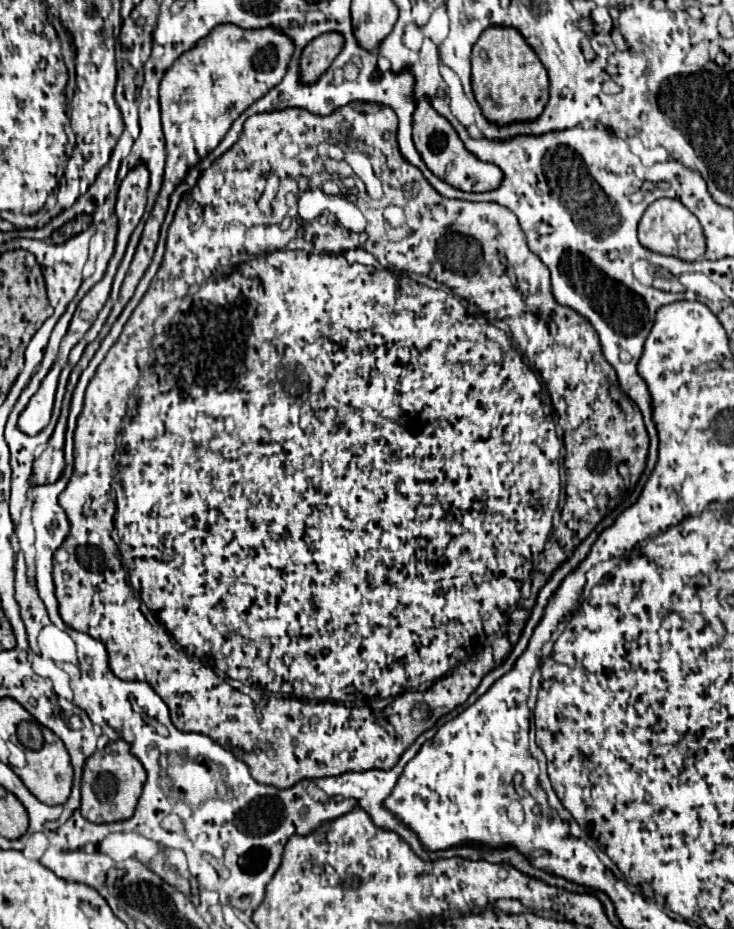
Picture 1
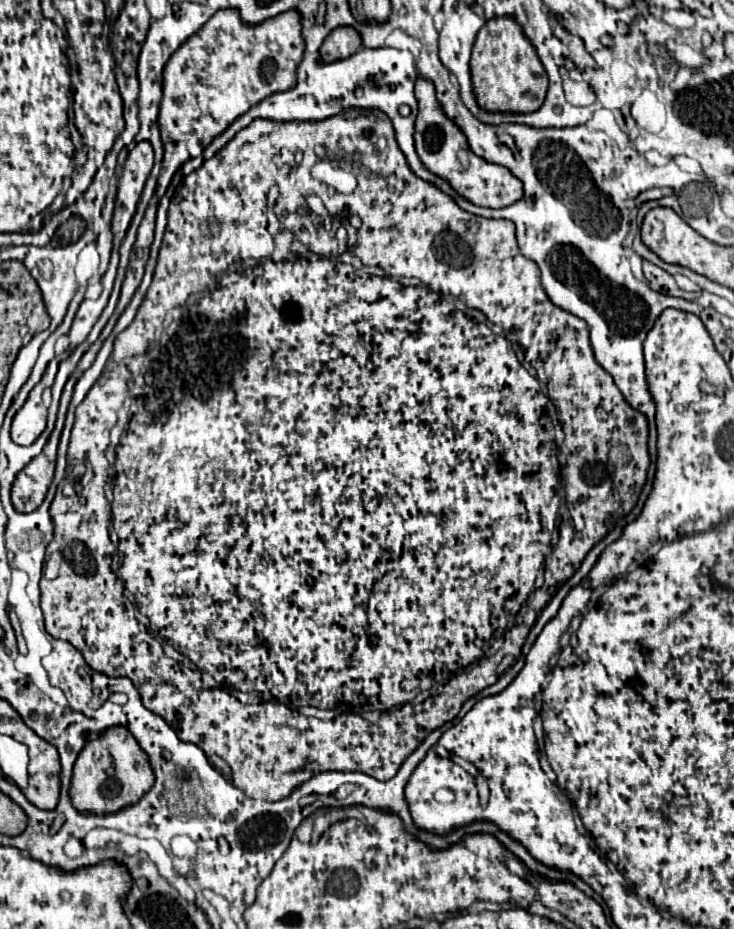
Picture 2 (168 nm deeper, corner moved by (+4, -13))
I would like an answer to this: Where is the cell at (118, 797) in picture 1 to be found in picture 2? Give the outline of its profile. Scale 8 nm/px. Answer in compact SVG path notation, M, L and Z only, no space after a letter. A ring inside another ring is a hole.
M116 725L104 729L80 751L72 771L70 799L82 813L112 813L136 803L152 785L154 771L150 767L148 755L126 727Z

